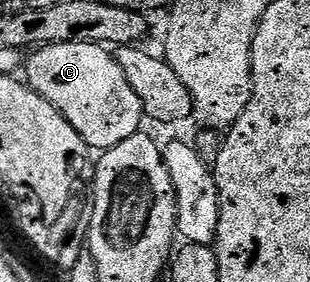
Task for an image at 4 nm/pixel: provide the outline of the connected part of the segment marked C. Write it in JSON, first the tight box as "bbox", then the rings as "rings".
{"bbox":[23,42,146,150],"rings":[[[67,42],[66,44],[46,44],[38,47],[32,53],[33,57],[28,57],[27,63],[23,68],[23,76],[30,88],[34,88],[36,92],[41,95],[47,102],[51,102],[51,106],[55,106],[55,110],[59,110],[59,114],[63,114],[63,118],[67,118],[69,125],[78,132],[83,138],[83,142],[89,145],[93,150],[104,150],[107,148],[114,148],[119,146],[119,142],[127,142],[127,138],[131,138],[139,131],[142,131],[143,125],[141,120],[146,119],[143,106],[139,102],[139,94],[135,94],[135,90],[131,90],[131,82],[127,82],[127,74],[123,74],[123,70],[119,66],[116,55],[108,47],[100,44],[84,44],[83,42]]]}

